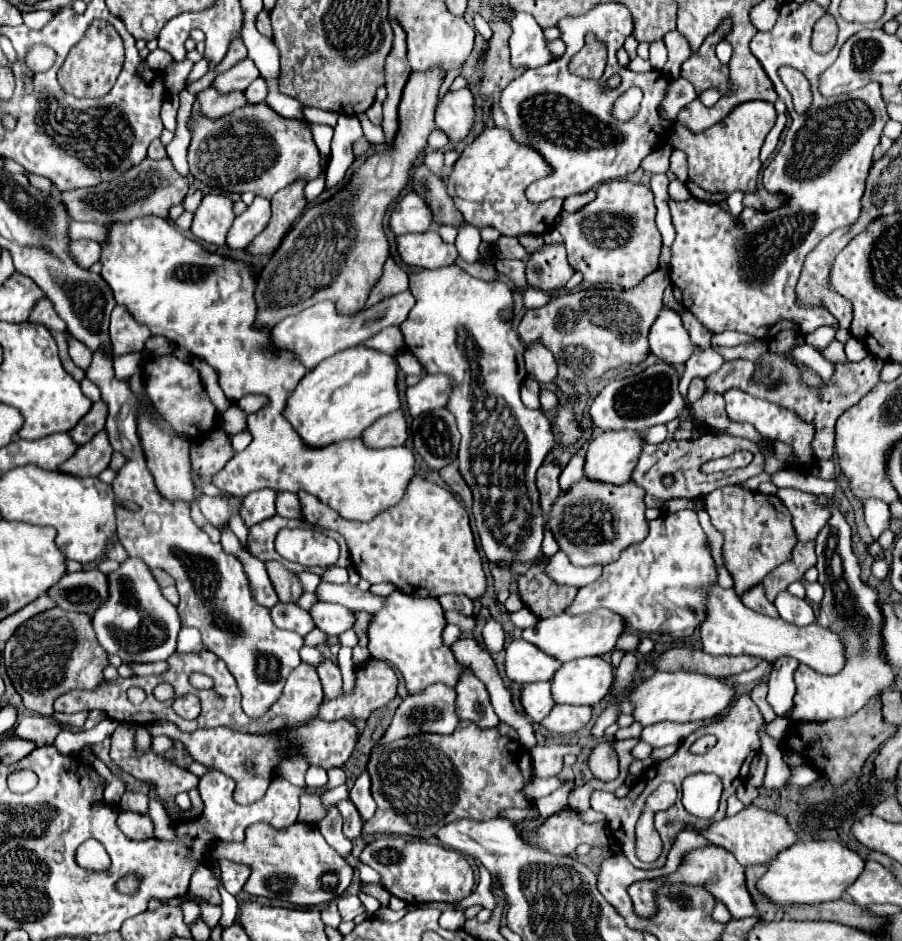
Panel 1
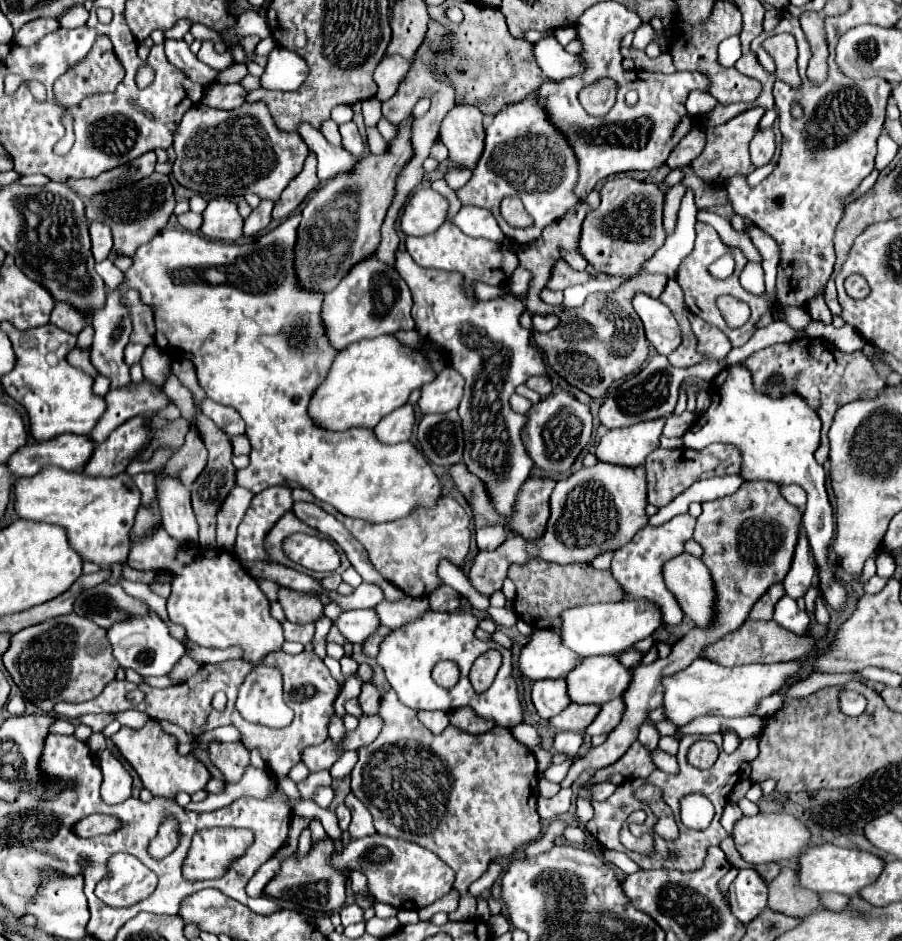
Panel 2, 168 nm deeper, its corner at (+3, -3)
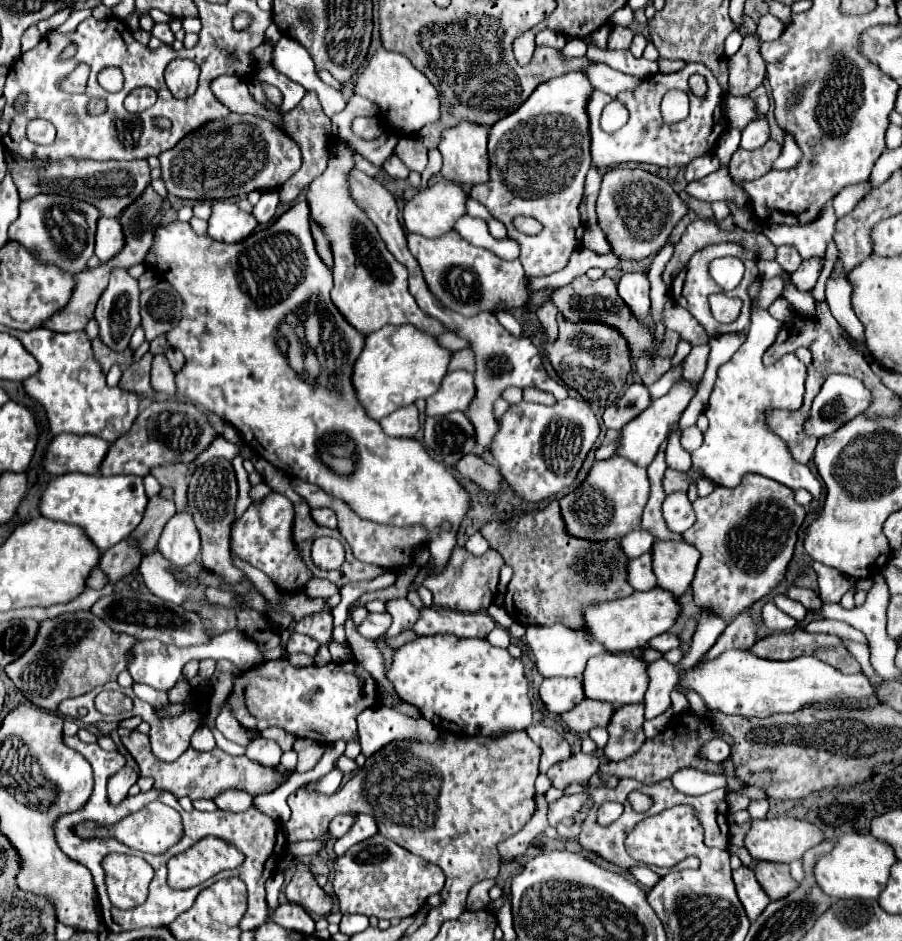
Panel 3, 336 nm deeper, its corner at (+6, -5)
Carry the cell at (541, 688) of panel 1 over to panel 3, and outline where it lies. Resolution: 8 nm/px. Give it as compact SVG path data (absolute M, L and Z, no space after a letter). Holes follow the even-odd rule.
M545 678L539 694L547 712L563 714L583 700L583 684L579 678Z

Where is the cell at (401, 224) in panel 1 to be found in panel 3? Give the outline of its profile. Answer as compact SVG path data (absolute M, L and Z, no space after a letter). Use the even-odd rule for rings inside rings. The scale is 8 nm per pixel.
M437 182L421 192L417 192L413 196L413 200L407 202L405 206L405 226L409 232L415 232L415 234L421 234L421 236L427 236L427 238L439 238L447 232L453 230L457 218L461 218L463 214L467 214L465 210L465 202L467 202L469 194L455 182Z

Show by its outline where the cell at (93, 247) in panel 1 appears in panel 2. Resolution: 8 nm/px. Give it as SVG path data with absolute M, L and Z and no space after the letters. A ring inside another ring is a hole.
M92 222L90 224L90 240L92 240L92 256L96 262L106 260L108 252L112 250L112 232L106 224Z

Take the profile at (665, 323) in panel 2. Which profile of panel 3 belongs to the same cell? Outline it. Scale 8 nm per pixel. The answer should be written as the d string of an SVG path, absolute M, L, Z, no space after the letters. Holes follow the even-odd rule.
M641 272L623 274L621 280L617 282L617 288L619 288L619 296L627 302L627 306L633 310L635 316L643 318L649 312L651 308L649 280L645 274Z

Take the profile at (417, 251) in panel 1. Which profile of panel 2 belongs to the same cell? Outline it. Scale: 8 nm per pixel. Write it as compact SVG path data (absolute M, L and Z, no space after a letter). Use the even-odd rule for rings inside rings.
M446 222L442 228L428 236L408 236L406 238L406 252L412 256L412 260L424 268L438 268L448 272L460 272L466 278L466 284L472 284L472 280L482 280L486 284L500 284L506 282L512 272L518 266L518 258L512 250L504 248L502 244L496 244L492 240L484 238L470 238L466 236L456 224Z

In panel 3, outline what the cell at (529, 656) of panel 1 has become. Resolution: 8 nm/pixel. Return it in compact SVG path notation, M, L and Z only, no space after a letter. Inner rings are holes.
M553 624L553 626L527 626L525 634L527 646L535 654L535 664L541 676L551 678L551 676L583 676L585 664L591 656L607 652L607 648L601 642L593 642L591 634L587 630L571 630L563 624Z

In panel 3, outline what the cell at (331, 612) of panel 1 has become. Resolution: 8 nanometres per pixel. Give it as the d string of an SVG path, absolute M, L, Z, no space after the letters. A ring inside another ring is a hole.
M383 612L383 614L369 614L367 620L357 628L361 636L369 638L369 640L377 640L379 636L383 636L391 626L391 614Z

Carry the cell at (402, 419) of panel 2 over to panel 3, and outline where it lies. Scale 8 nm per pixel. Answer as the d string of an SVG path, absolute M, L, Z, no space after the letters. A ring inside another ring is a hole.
M405 406L379 420L389 436L415 436L419 430L417 406Z

